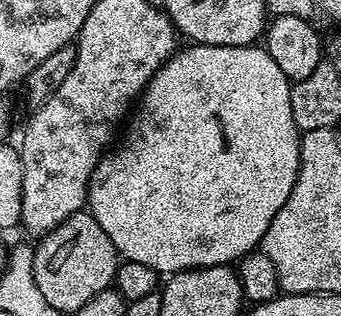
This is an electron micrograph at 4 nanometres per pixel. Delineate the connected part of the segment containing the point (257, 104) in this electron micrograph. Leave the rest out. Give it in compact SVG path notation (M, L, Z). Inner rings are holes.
M194 43L186 47L188 49L180 48L175 52L153 75L153 79L143 90L141 100L130 118L131 126L129 126L130 121L126 126L128 129L123 137L123 145L116 144L110 152L99 158L97 167L91 172L91 182L87 188L89 212L97 219L101 231L109 235L120 258L124 262L145 264L158 275L170 275L186 269L200 269L213 265L231 265L238 262L239 258L244 257L245 254L258 250L265 231L269 231L269 223L273 223L273 215L277 215L277 211L285 207L285 199L289 199L293 191L293 183L297 183L299 174L301 130L297 127L297 123L293 123L292 82L288 81L281 67L273 63L266 48L258 44L225 47Z

